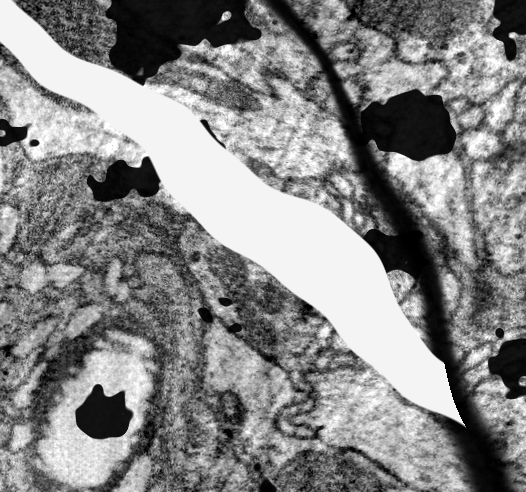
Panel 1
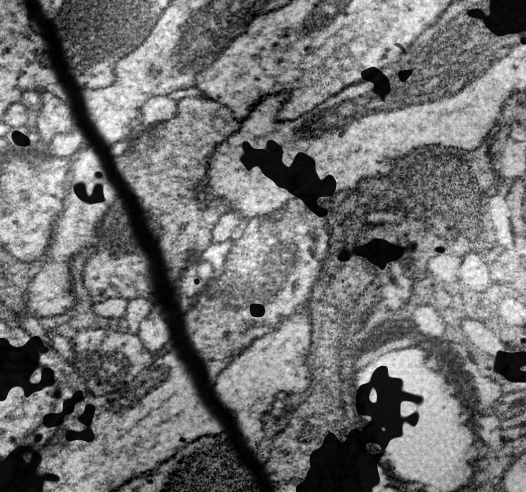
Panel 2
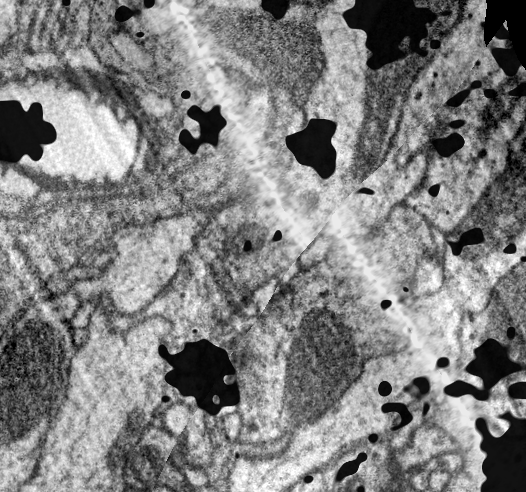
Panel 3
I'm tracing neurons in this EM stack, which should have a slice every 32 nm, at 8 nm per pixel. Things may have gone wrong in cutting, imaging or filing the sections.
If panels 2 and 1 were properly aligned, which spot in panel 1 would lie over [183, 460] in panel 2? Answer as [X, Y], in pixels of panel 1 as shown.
[374, 475]

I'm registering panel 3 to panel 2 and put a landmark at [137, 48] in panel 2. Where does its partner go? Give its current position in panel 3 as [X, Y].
[494, 289]

